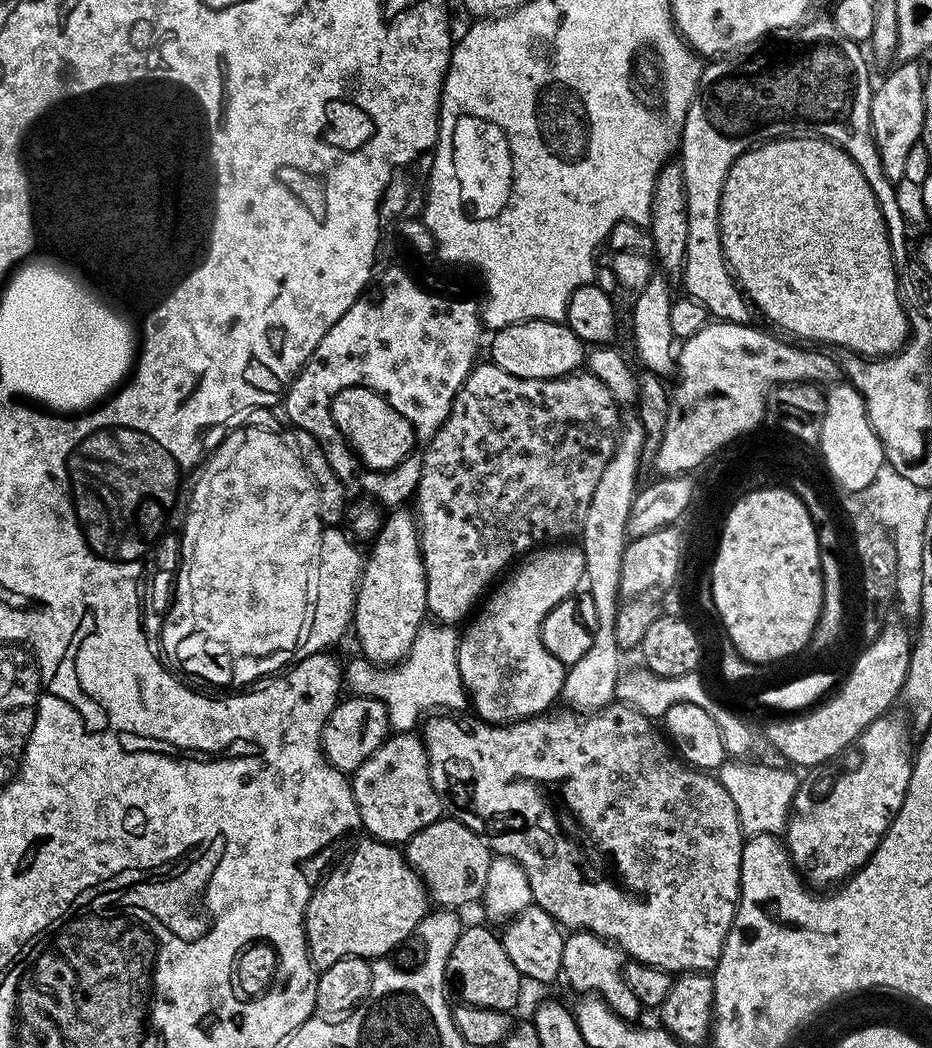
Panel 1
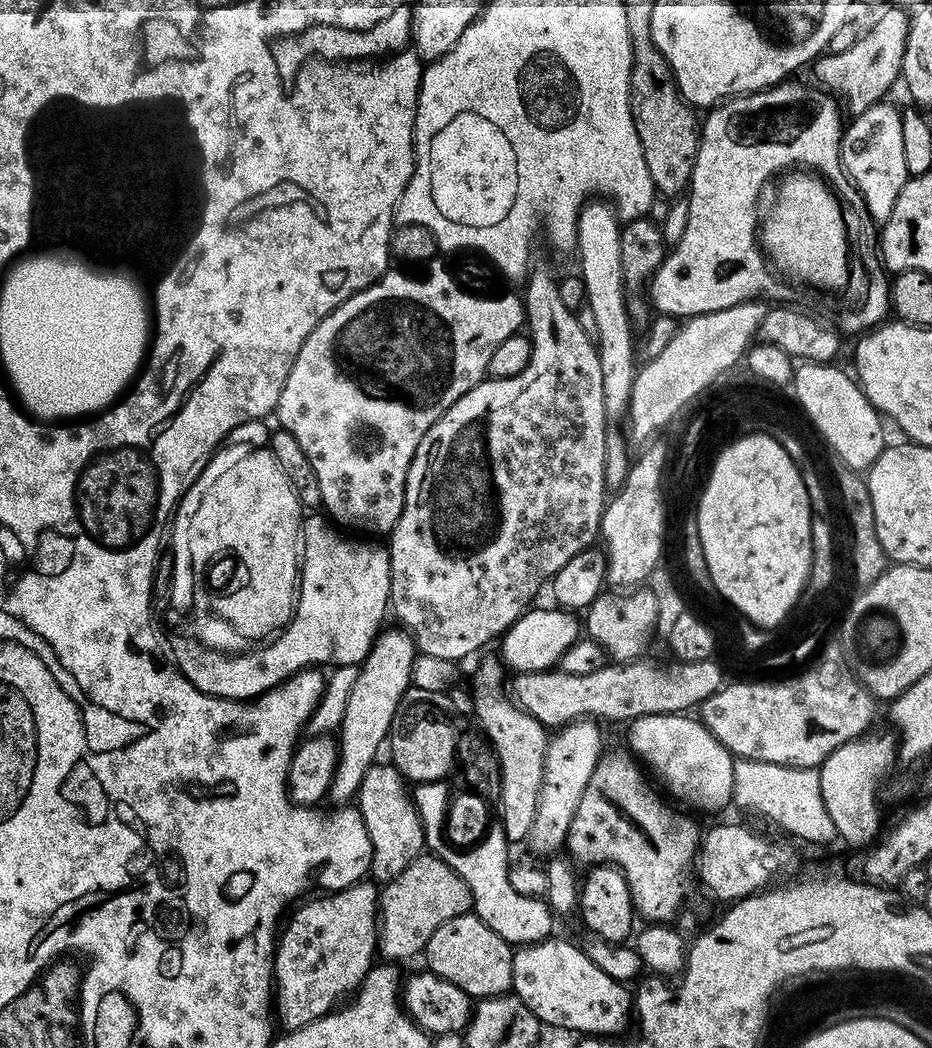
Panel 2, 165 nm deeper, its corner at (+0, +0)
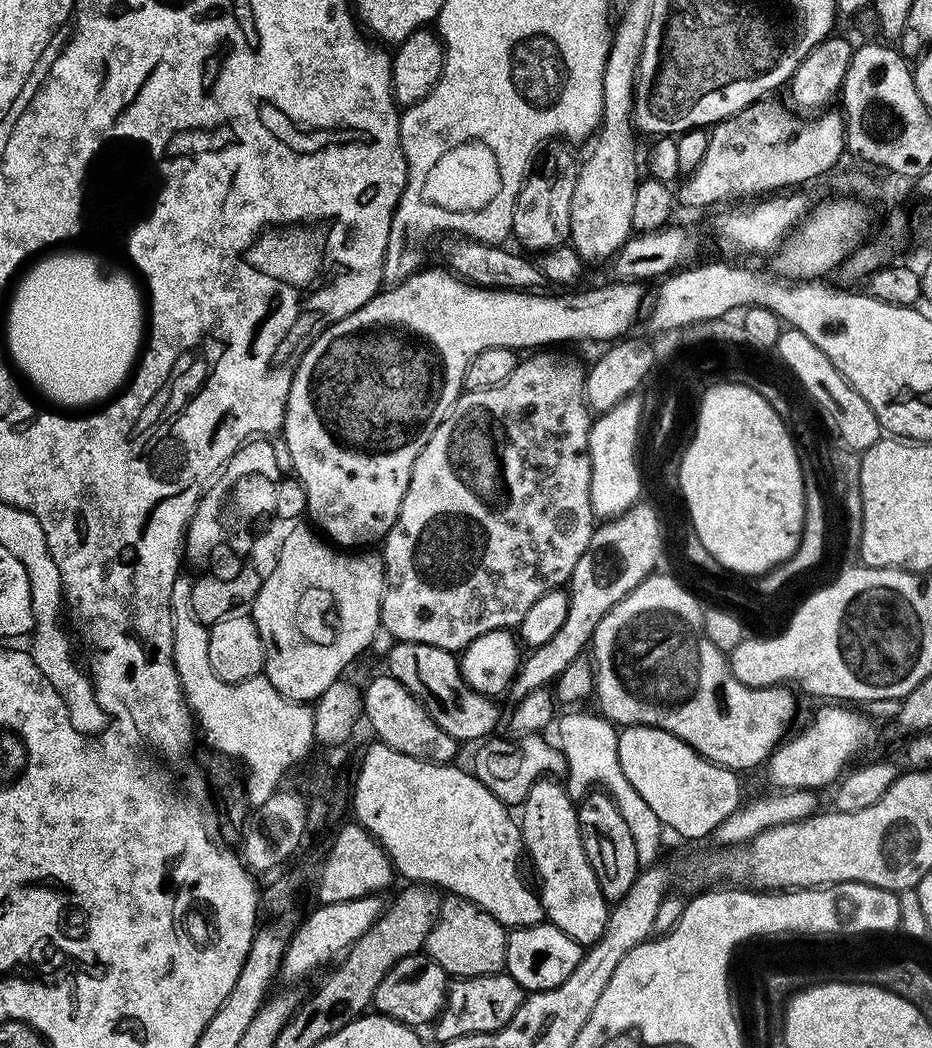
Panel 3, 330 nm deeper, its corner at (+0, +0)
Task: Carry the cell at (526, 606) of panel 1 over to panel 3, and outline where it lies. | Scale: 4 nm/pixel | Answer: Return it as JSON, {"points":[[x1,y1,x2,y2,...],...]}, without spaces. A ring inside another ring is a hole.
{"points":[[500,734,485,739,476,752,474,774,493,792,494,795,509,806,523,805,524,799,538,781,548,778,560,778,568,771,564,755,555,743,547,744,540,734,531,736,512,736,503,740]]}

